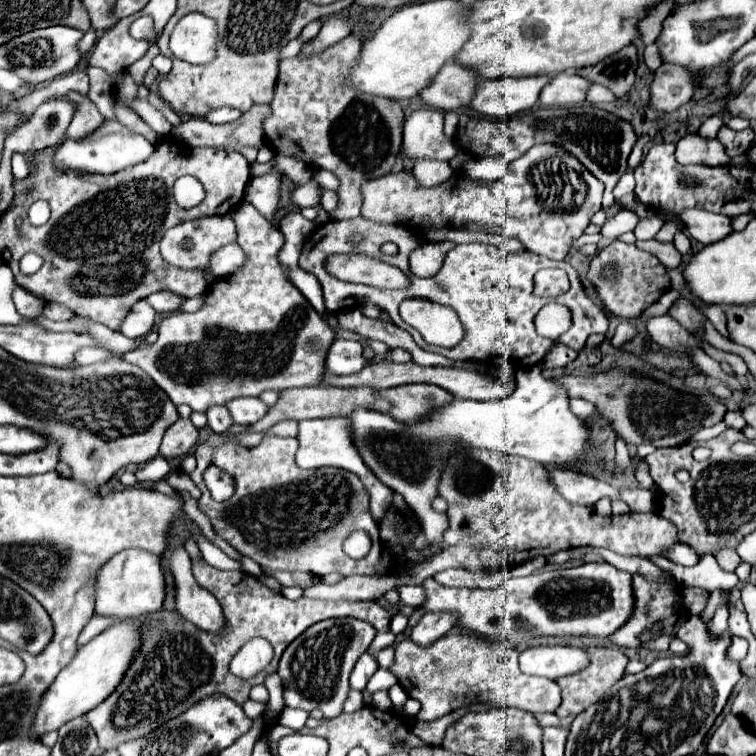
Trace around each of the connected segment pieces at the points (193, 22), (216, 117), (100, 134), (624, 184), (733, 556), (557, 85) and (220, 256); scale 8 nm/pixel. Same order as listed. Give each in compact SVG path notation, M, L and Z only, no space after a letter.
M189 13L181 19L181 59L189 63L211 63L217 51L217 25L211 17Z
M221 107L221 109L215 109L211 113L205 115L205 119L209 123L215 123L215 125L223 125L223 123L231 123L231 121L237 121L241 117L239 109L233 109L233 107Z
M107 119L99 129L81 139L67 139L61 143L55 155L55 165L61 171L87 171L87 173L117 173L125 167L137 165L139 161L149 159L153 145L139 133L127 129L117 119Z
M629 169L629 171L619 179L619 183L615 185L615 189L613 189L613 197L615 197L615 199L621 199L623 195L633 193L633 189L635 189L635 177L633 177L633 171Z
M721 549L721 551L717 551L717 553L715 553L715 559L717 559L719 565L721 565L723 569L727 569L727 571L733 571L733 569L737 567L737 563L741 561L739 555L737 555L733 549Z
M557 73L543 89L539 105L543 107L575 107L585 101L589 81L577 73Z
M237 243L226 245L215 251L211 255L211 267L209 271L215 275L215 277L225 277L229 273L233 273L235 269L239 269L245 261L245 253L243 249L239 247Z

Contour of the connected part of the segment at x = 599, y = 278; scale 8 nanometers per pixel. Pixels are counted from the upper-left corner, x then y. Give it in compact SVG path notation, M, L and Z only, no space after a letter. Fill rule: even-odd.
M613 241L605 249L601 249L599 255L591 261L591 269L587 277L597 287L599 299L605 303L605 307L615 315L627 317L627 319L639 317L649 305L653 305L671 287L671 279L655 255L645 253L635 245L627 245L623 241ZM609 263L615 267L615 273L617 273L615 279L603 277L603 269Z

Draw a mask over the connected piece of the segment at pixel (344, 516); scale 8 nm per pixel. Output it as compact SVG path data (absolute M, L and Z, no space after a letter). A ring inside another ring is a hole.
M211 435L207 441L199 443L195 449L197 467L189 475L193 483L201 489L199 509L209 517L213 531L225 539L233 549L237 549L241 555L257 561L263 567L279 569L279 571L305 571L313 575L327 575L327 573L341 573L341 575L375 575L375 565L379 561L379 531L377 523L369 513L369 495L363 489L363 483L355 473L347 473L343 469L335 467L323 467L305 471L295 465L295 451L299 447L299 441L295 437L279 437L279 435L265 435L263 441L253 447L245 449L235 445L229 435ZM209 463L217 465L219 469L227 471L235 479L235 493L231 499L217 503L213 501L205 481L203 473L209 467ZM355 529L363 529L371 537L371 551L365 559L351 559L343 553L343 541L353 533Z

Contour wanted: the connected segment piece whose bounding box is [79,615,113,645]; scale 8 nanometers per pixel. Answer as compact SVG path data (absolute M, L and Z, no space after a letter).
M95 615L95 617L87 623L87 629L83 629L83 633L79 635L79 645L89 643L93 637L97 637L101 631L105 631L105 629L111 627L111 625L113 625L113 619L111 619L111 617Z

